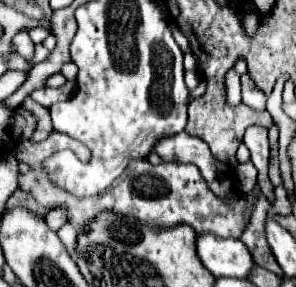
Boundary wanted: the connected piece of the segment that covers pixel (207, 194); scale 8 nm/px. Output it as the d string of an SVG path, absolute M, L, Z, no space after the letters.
M56 130L50 132L50 136L42 142L30 142L30 140L18 142L16 158L30 164L30 172L18 176L18 188L32 194L34 200L46 210L66 208L68 222L78 230L84 230L84 226L94 218L98 218L98 214L102 212L112 212L116 216L130 216L150 228L172 228L178 224L188 224L198 234L216 234L220 238L240 238L242 230L248 226L244 218L246 194L240 194L238 198L234 198L234 202L226 202L226 198L214 196L214 192L206 186L204 178L200 176L200 170L192 164L162 162L158 166L152 166L148 160L130 162L126 174L122 174L122 178L102 196L94 196L86 200L72 198L70 194L50 186L48 182L44 184L44 176L40 172L42 162L58 150L72 150L80 160L88 160L88 150L86 146L82 146L82 142L74 142L74 138L66 138L66 134L58 134Z

